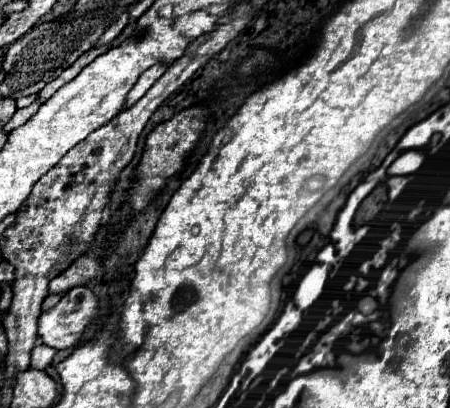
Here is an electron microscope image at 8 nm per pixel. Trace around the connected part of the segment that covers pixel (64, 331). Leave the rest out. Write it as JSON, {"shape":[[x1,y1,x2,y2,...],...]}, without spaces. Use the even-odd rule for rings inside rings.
{"shape":[[73,287,61,301,41,313,37,335,47,347,69,349,97,315,97,297,87,287]]}

